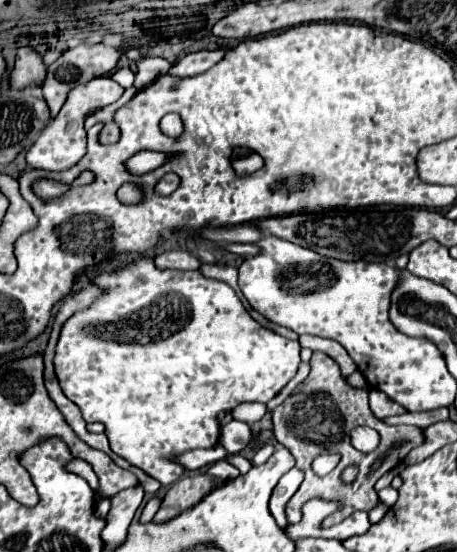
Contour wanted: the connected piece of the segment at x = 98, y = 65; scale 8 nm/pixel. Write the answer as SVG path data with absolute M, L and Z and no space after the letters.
M81 43L77 45L75 49L69 49L65 51L49 69L47 69L47 79L45 79L45 85L43 85L43 97L51 109L51 119L55 119L55 115L59 113L59 109L63 107L67 95L71 89L75 89L77 85L81 83L87 83L95 77L103 77L107 73L111 73L117 63L119 63L119 49L117 47L111 47L111 45L103 45L103 43L97 43L97 45L89 45L89 43Z

